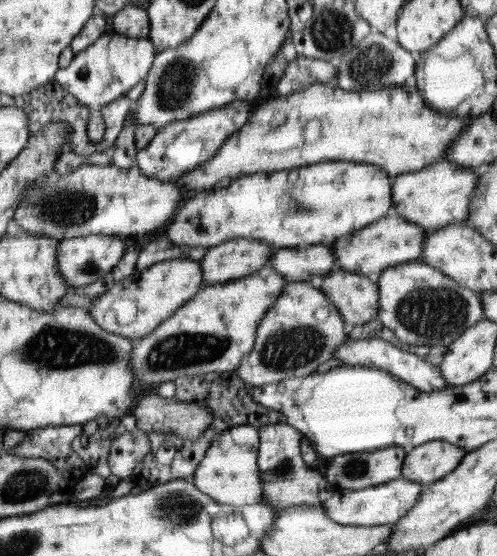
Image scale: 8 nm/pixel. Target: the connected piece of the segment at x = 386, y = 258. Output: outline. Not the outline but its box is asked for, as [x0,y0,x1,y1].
[330,210,427,281]

